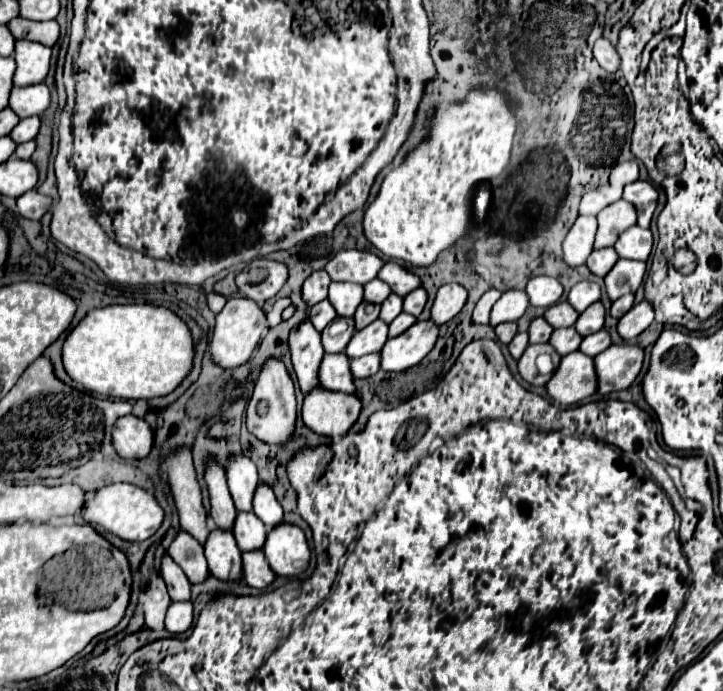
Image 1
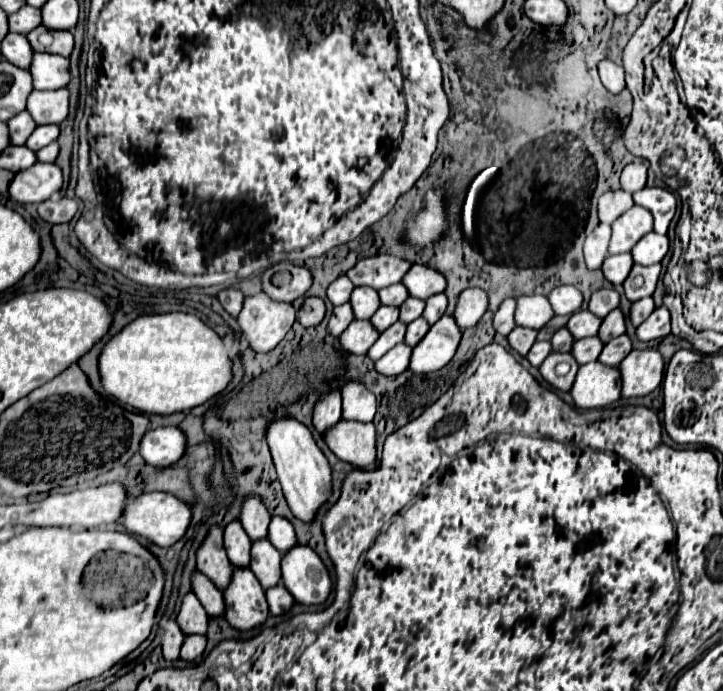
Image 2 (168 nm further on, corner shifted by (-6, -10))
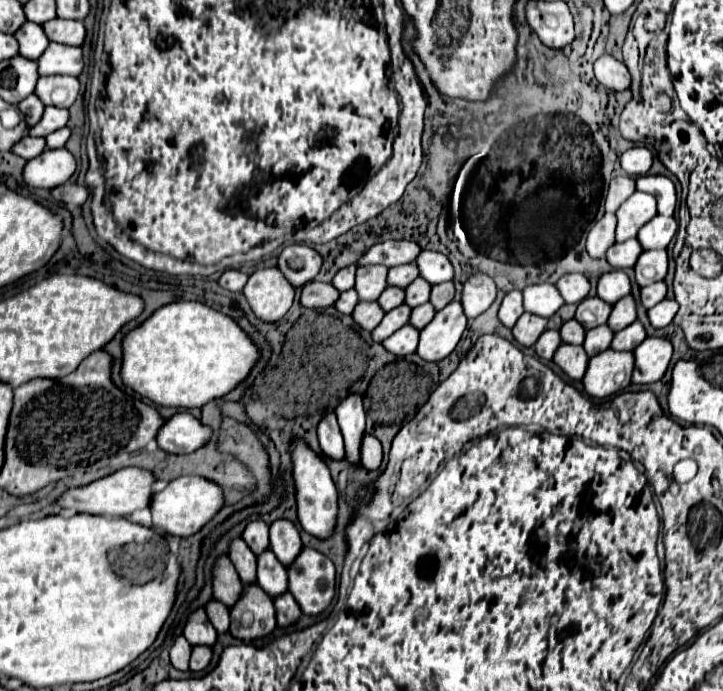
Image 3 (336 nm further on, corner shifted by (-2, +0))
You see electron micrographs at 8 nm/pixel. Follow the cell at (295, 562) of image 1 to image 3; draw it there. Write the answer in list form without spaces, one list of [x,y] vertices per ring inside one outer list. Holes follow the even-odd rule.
[[[304,548],[288,568],[288,590],[304,614],[322,614],[336,594],[336,572],[332,560],[312,548]]]

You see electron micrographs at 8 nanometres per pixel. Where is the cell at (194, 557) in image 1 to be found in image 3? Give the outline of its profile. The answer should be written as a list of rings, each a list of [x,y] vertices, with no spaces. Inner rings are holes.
[[[212,600],[206,608],[206,614],[212,622],[212,626],[216,628],[218,634],[228,634],[230,632],[230,610],[218,602],[218,600]]]

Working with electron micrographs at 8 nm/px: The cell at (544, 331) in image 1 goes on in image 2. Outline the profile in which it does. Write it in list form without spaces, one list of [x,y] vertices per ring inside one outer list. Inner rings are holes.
[[[560,328],[560,330],[554,332],[550,344],[552,344],[552,350],[556,350],[556,352],[570,352],[570,348],[574,344],[574,338],[566,328]]]

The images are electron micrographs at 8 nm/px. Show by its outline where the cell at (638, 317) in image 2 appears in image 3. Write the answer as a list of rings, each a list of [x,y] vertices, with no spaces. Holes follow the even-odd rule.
[[[656,282],[656,284],[650,284],[650,286],[642,288],[640,300],[646,308],[652,308],[652,306],[656,306],[658,302],[662,302],[666,298],[666,292],[668,292],[666,282]]]

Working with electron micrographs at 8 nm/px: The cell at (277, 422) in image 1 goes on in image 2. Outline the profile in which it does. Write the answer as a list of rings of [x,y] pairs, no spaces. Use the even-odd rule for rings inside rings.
[[[278,416],[268,420],[266,442],[292,514],[304,522],[310,522],[316,510],[326,502],[332,488],[332,474],[328,460],[316,446],[310,430],[302,422],[290,416]]]

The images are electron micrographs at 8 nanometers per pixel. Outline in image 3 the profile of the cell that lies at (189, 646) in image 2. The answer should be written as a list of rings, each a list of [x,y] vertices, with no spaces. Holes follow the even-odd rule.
[[[194,646],[192,658],[190,658],[190,670],[192,672],[204,672],[210,666],[210,660],[212,660],[212,648]]]

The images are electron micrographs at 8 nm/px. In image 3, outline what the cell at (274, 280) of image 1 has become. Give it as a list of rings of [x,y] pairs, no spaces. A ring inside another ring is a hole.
[[[292,244],[282,250],[278,268],[284,272],[292,286],[300,288],[316,278],[322,268],[322,256],[306,244]]]

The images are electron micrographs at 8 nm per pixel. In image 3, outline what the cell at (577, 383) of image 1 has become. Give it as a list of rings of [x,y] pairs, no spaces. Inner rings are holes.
[[[610,348],[590,358],[582,382],[590,396],[606,398],[624,390],[632,382],[632,370],[634,370],[634,354],[616,352]]]

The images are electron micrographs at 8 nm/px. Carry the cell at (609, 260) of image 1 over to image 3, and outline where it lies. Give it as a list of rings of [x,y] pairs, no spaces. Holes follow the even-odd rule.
[[[634,238],[634,240],[626,240],[626,242],[622,242],[622,244],[614,244],[614,246],[610,246],[608,248],[608,252],[606,252],[606,260],[610,262],[610,266],[612,268],[622,268],[622,270],[626,270],[626,268],[634,268],[634,264],[636,264],[636,260],[638,260],[638,256],[642,254],[642,246],[640,246],[640,242]]]

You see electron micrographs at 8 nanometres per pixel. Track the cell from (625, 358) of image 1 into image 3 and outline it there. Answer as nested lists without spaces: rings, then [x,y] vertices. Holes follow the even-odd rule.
[[[648,336],[636,350],[636,368],[632,374],[634,384],[652,384],[658,382],[672,360],[672,344],[666,338]]]

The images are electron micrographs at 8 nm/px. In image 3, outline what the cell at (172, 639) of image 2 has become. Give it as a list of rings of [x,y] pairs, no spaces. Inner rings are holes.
[[[178,636],[176,642],[174,642],[174,646],[170,648],[170,660],[172,660],[172,666],[176,670],[182,670],[182,672],[188,670],[190,650],[192,650],[192,646],[186,642],[186,638],[184,636]]]

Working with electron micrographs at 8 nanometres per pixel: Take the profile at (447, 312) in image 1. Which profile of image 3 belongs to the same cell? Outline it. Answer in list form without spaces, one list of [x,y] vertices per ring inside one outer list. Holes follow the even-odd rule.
[[[474,274],[466,280],[462,290],[462,306],[468,318],[480,316],[496,298],[496,284],[488,274]]]

